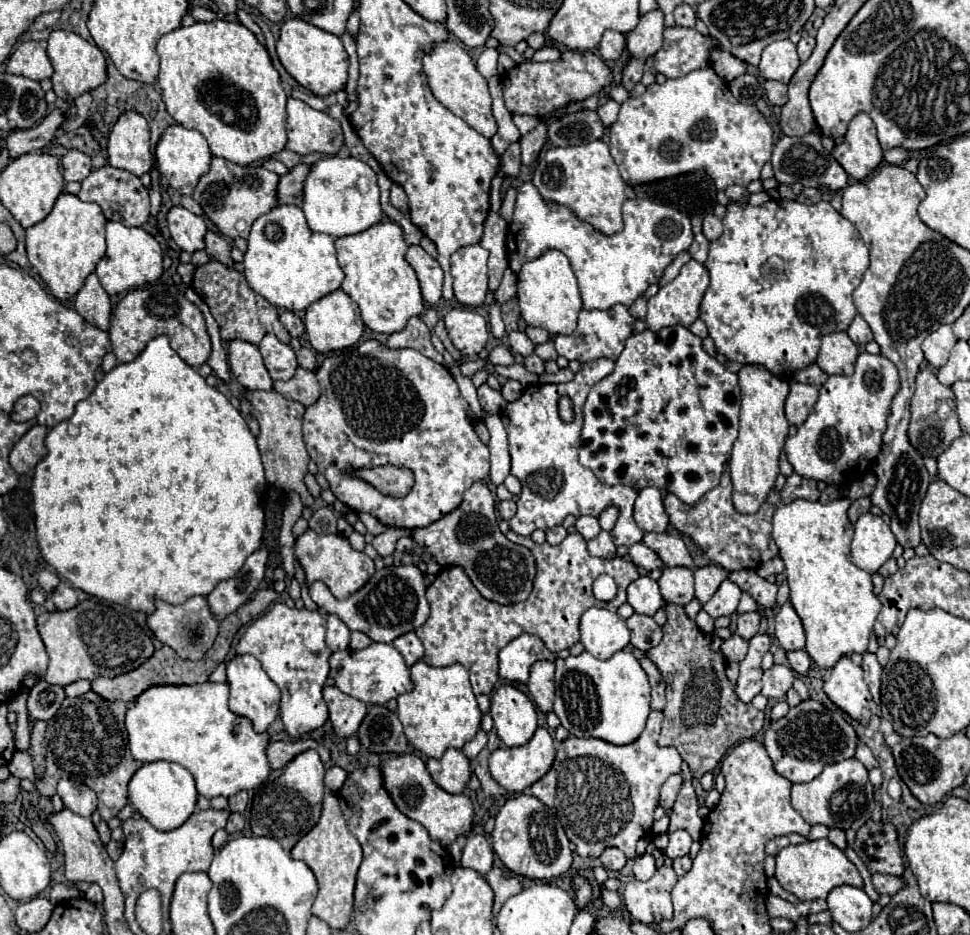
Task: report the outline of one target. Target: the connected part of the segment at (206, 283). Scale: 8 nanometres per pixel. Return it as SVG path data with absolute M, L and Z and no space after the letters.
M211 260L209 264L195 268L195 276L193 276L191 288L211 308L211 314L217 320L219 328L221 328L223 342L239 338L239 340L245 340L245 342L251 342L251 344L259 344L265 334L273 332L283 344L291 344L289 332L279 322L277 308L269 300L265 300L263 296L259 296L257 292L253 292L241 272L229 270L221 262Z

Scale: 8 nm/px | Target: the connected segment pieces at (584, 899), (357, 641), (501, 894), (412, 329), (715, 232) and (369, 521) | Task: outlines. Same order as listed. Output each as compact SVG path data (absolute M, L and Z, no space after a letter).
M575 876L573 878L573 884L577 888L577 896L575 896L575 902L577 902L577 908L585 908L589 904L589 898L591 898L591 886L585 878L581 876Z
M353 632L353 634L351 634L351 650L367 648L371 642L373 642L373 640L371 640L367 634L363 634L363 632Z
M493 866L491 872L487 872L483 878L489 882L489 886L491 886L493 892L495 892L495 904L493 904L493 914L495 914L495 916L499 914L499 910L501 910L501 906L505 904L507 898L511 898L511 896L515 896L517 892L523 890L519 878L517 878L513 872L505 870L505 868Z
M411 318L407 322L407 326L397 334L391 334L387 340L387 346L391 350L399 350L399 348L413 348L417 352L421 352L423 356L435 360L435 362L443 362L443 356L433 348L431 344L431 330L425 326L425 322L421 318Z
M707 214L703 218L703 234L707 240L717 240L723 234L723 222L715 214Z
M359 514L359 518L361 518L361 522L367 526L367 532L369 534L373 534L373 536L377 536L377 534L383 534L385 530L387 530L387 526L385 524L381 524L377 518L373 518L371 514Z

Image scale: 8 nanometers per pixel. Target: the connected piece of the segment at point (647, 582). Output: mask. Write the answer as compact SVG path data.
M639 576L635 582L629 584L627 602L633 606L637 614L645 616L653 616L665 604L657 582L649 576Z

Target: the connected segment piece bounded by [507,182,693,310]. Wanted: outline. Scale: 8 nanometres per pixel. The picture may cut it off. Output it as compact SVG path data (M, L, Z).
M527 182L517 188L515 214L507 234L507 256L513 272L519 272L521 264L539 258L545 250L561 250L577 276L579 292L585 310L607 310L613 304L631 306L649 284L657 284L663 270L683 252L689 250L693 230L689 216L677 208L657 204L653 200L625 200L623 202L625 228L613 236L603 236L591 228L591 224L579 220L569 208L557 204L545 204L537 188Z

